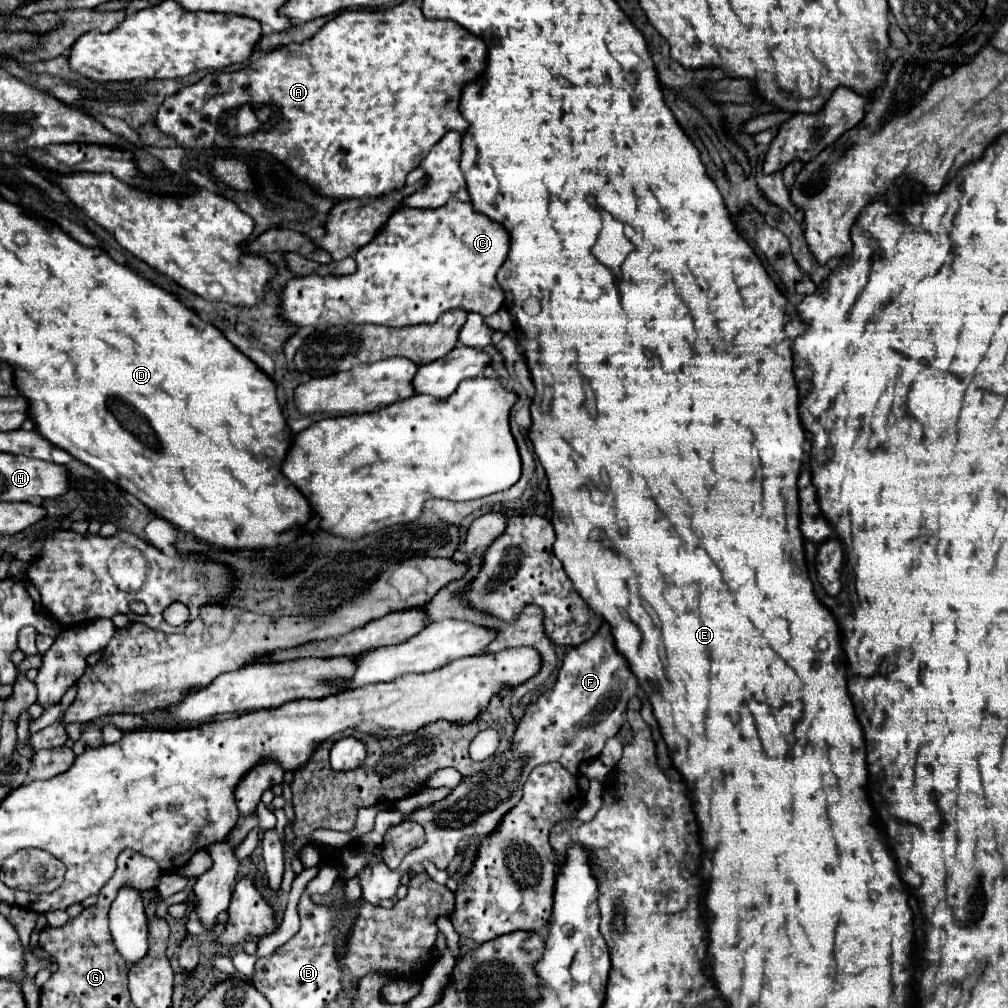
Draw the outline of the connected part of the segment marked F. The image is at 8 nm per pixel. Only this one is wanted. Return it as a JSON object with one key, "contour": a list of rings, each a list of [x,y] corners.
{"contour":[[[603,621],[603,625],[589,641],[573,647],[565,655],[555,687],[541,695],[535,703],[527,705],[525,715],[517,725],[515,739],[507,751],[495,755],[495,759],[481,771],[473,773],[471,777],[465,777],[443,801],[415,809],[409,817],[403,817],[399,813],[399,821],[409,819],[423,825],[425,843],[415,847],[407,855],[403,865],[399,865],[397,869],[389,869],[383,861],[371,857],[365,869],[357,873],[357,879],[363,887],[363,899],[379,905],[381,899],[395,897],[401,873],[411,871],[411,865],[421,863],[423,859],[433,861],[439,869],[447,869],[453,855],[457,853],[457,843],[463,837],[485,837],[499,827],[503,815],[519,803],[523,795],[523,785],[533,767],[557,761],[571,775],[579,775],[579,765],[583,761],[597,759],[603,751],[605,741],[619,733],[623,725],[623,715],[627,711],[627,701],[635,695],[643,699],[643,719],[653,727],[657,743],[657,763],[663,771],[671,769],[673,763],[667,753],[667,745],[661,737],[657,719],[651,711],[647,693],[639,685],[637,677],[631,673],[627,659],[617,651],[611,627]]]}

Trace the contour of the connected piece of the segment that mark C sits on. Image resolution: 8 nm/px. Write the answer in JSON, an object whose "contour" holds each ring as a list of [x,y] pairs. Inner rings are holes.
{"contour":[[[451,199],[451,203],[437,209],[409,209],[399,207],[391,219],[385,223],[383,231],[357,253],[355,275],[335,275],[335,277],[297,277],[291,279],[281,295],[283,317],[299,327],[307,325],[351,325],[351,323],[375,323],[387,327],[411,327],[421,323],[435,323],[437,317],[451,309],[475,311],[489,317],[501,309],[505,303],[505,293],[499,287],[495,273],[503,265],[509,253],[509,233],[501,223],[491,221],[473,211],[471,203]]]}

